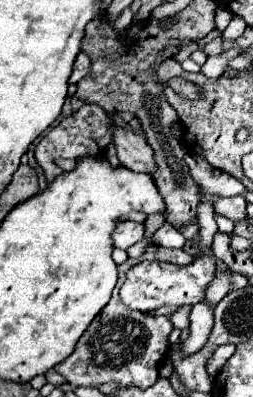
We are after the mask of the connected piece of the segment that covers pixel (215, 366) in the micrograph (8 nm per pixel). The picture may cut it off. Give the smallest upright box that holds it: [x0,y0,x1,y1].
[206,344,236,377]

